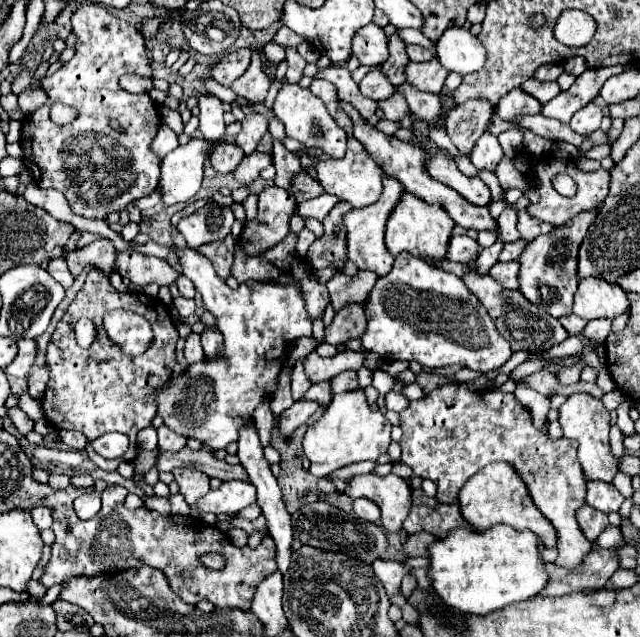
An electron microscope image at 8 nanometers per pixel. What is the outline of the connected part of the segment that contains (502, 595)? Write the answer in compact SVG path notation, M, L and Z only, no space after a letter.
M496 525L484 531L456 529L446 539L430 545L432 589L442 597L446 605L468 615L488 615L492 611L504 609L510 603L534 599L548 583L544 565L546 563L538 553L538 537L532 531L514 531L506 525Z

